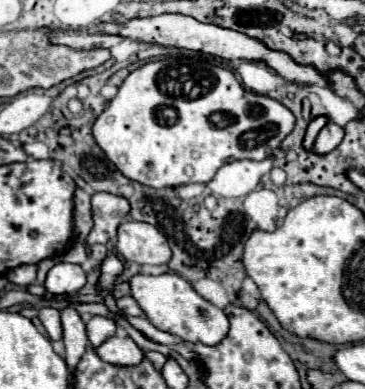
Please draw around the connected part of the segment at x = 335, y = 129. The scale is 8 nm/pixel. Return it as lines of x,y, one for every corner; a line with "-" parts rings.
328,121
328,125
318,133
318,137
314,141
314,147
312,147
312,153
318,153
318,155
330,153
332,149
336,149
340,145
342,137
344,137
344,129
338,127
336,123

